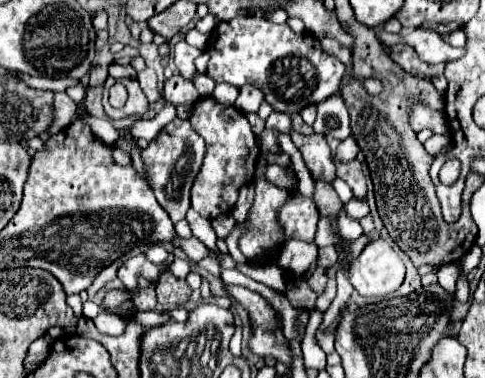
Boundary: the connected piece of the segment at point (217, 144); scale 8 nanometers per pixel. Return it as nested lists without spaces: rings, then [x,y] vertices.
[[[213,97],[199,99],[189,121],[193,129],[205,139],[207,145],[201,171],[191,187],[191,207],[205,219],[215,219],[221,213],[231,211],[237,201],[241,185],[253,181],[257,159],[261,153],[259,141],[253,135],[251,125],[241,111],[237,111],[235,107],[219,105],[213,101]]]

